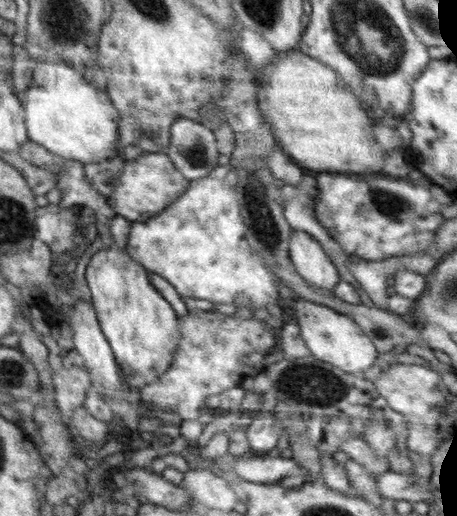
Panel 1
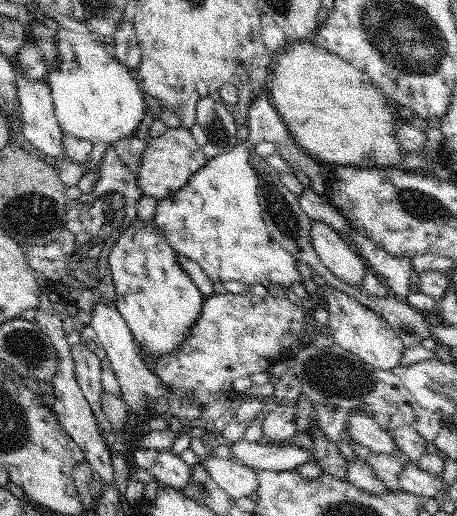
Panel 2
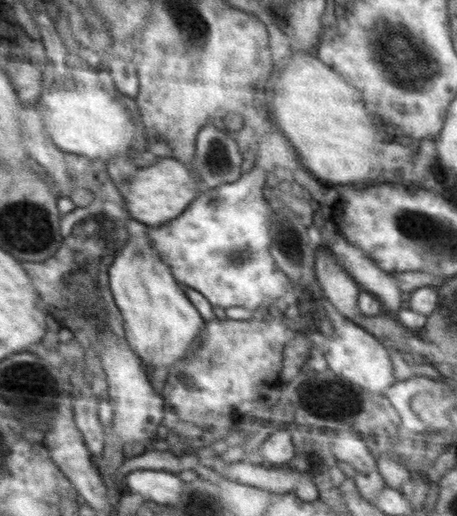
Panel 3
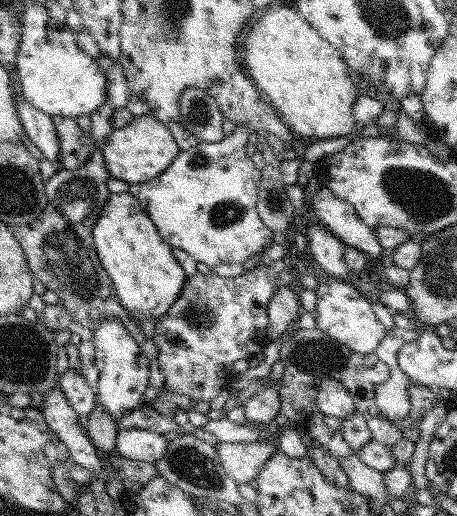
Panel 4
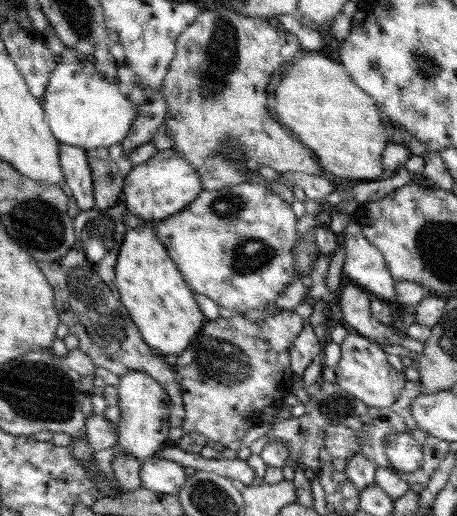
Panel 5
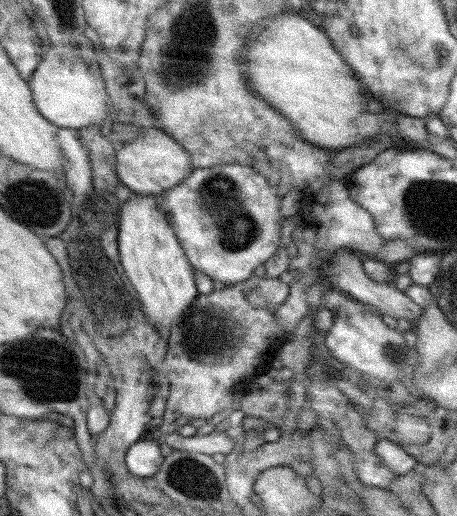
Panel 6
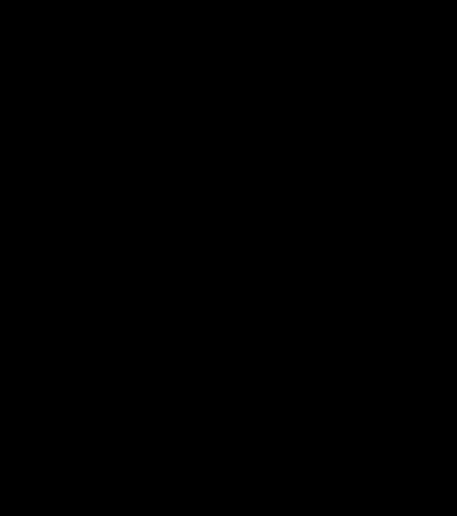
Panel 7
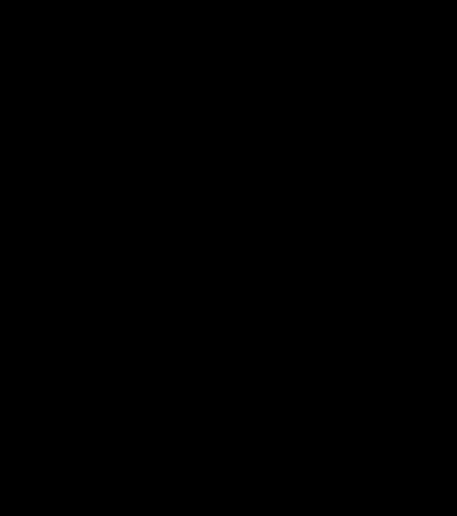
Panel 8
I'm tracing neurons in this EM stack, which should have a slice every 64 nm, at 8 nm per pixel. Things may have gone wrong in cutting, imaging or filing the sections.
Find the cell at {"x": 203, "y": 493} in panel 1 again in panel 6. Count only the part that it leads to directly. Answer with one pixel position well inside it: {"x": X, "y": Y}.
{"x": 239, "y": 477}

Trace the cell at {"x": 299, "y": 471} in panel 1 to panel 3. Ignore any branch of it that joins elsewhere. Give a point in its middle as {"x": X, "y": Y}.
{"x": 276, "y": 480}

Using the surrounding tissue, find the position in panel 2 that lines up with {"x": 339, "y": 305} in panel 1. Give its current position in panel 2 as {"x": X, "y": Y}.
{"x": 366, "y": 297}

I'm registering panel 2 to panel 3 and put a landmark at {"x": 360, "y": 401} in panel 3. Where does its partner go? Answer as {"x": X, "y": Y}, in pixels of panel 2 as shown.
{"x": 371, "y": 380}

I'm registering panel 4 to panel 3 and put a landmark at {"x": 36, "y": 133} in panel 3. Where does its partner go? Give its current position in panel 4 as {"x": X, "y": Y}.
{"x": 18, "y": 95}

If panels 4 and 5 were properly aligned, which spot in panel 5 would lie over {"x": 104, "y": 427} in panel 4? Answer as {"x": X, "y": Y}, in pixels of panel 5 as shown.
{"x": 128, "y": 460}

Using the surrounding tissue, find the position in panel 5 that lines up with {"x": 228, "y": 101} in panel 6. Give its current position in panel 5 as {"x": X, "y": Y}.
{"x": 245, "y": 127}

